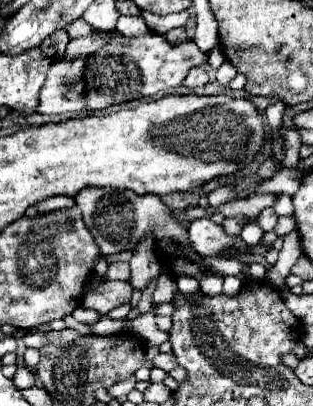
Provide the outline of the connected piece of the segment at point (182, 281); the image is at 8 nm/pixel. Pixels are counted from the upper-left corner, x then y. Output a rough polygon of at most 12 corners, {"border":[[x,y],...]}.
{"border":[[176,276],[178,291],[187,300],[201,290],[199,282],[188,276]]}

